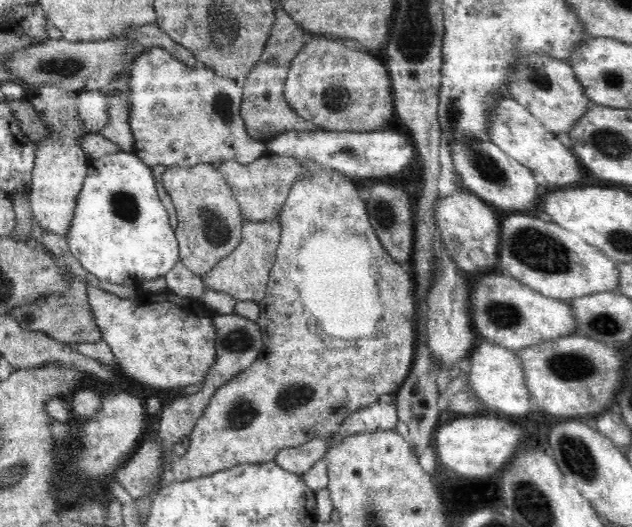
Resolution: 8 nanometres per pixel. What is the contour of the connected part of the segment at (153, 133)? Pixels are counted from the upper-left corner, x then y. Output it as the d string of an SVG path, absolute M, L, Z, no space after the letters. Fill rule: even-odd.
M162 47L144 50L131 66L130 83L130 130L134 134L134 154L144 164L194 167L201 163L219 165L225 161L237 161L242 165L254 163L269 153L267 143L253 139L246 130L246 124L240 114L242 89L232 78L218 76L206 66L186 70L180 61Z

